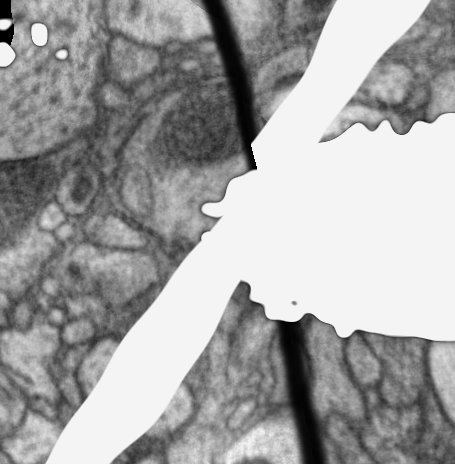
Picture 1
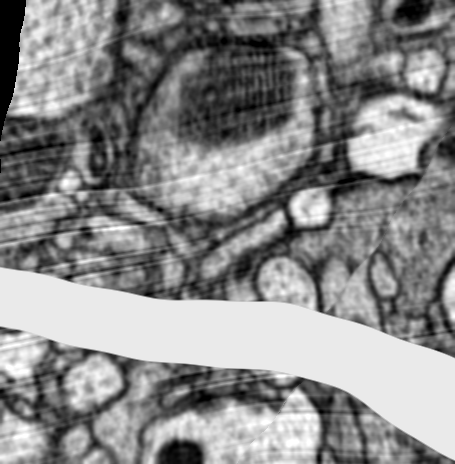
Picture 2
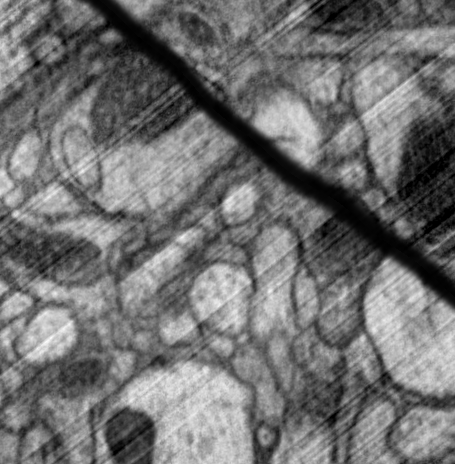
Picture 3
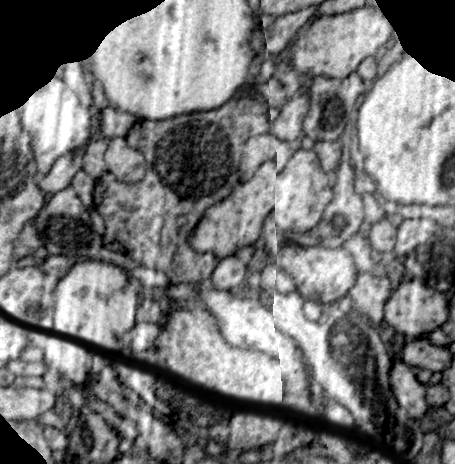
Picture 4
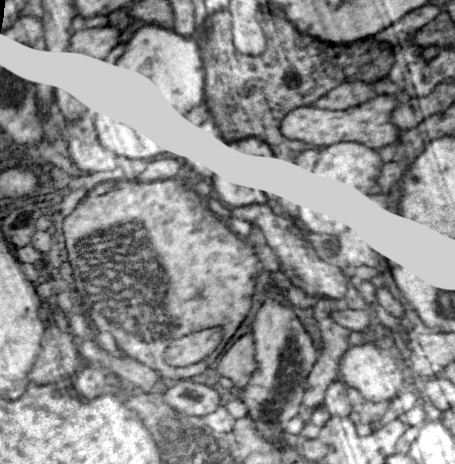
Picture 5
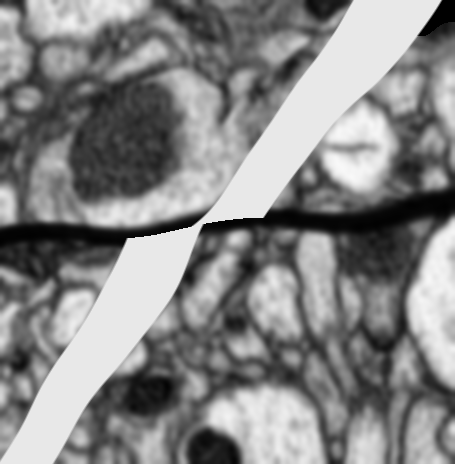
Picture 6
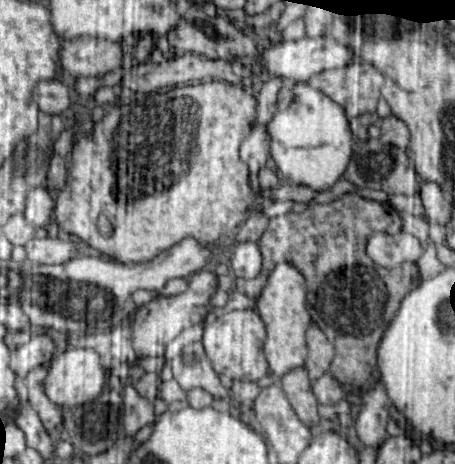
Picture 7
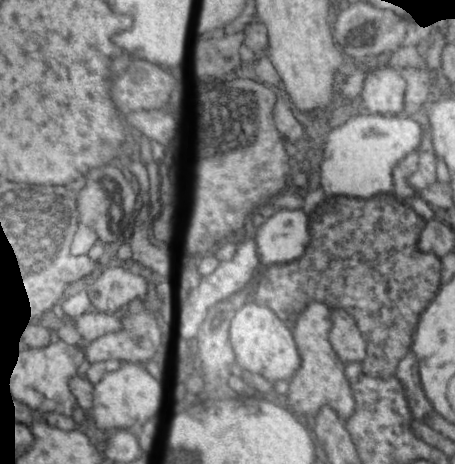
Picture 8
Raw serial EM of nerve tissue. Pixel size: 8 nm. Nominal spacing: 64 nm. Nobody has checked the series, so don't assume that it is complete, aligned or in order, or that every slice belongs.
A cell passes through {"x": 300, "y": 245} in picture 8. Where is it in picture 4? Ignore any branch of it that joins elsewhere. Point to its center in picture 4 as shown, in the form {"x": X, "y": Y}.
{"x": 228, "y": 273}

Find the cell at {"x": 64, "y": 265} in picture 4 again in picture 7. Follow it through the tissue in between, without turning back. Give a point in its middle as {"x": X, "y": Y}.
{"x": 360, "y": 128}

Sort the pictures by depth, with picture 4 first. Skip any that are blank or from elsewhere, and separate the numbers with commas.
4, 7, 6, 3, 5, 1, 2, 8

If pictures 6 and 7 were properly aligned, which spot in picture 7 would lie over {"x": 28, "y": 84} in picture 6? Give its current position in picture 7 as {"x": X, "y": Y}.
{"x": 56, "y": 83}

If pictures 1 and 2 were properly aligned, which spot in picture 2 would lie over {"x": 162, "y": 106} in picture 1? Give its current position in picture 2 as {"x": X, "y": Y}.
{"x": 183, "y": 65}

